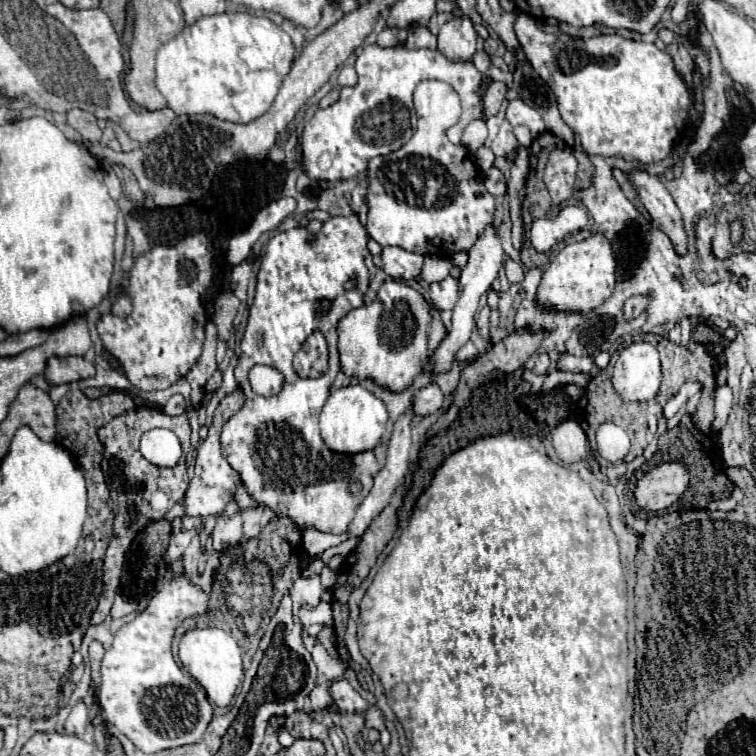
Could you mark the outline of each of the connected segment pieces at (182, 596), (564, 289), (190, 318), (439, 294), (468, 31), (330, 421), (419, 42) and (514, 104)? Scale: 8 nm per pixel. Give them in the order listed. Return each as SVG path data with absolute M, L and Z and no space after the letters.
M163 561L157 567L155 593L149 605L117 631L113 645L105 651L101 661L101 685L97 691L99 705L109 725L129 737L143 753L201 743L213 719L213 705L205 689L177 665L171 653L175 629L187 617L207 613L209 599L211 593L193 585L187 575L175 573L171 565Z
M591 235L589 239L573 245L565 245L563 251L547 265L541 285L537 289L537 301L541 305L557 307L563 311L593 311L607 301L616 285L616 262L611 244L603 235Z
M157 245L151 251L135 257L131 273L129 273L129 285L125 289L119 289L119 293L127 293L133 301L133 311L127 317L117 317L111 311L101 315L97 321L97 333L103 341L103 347L119 359L119 363L125 369L127 379L141 391L157 391L157 389L167 389L175 385L179 379L187 377L187 373L193 369L197 359L201 357L203 351L203 341L205 341L205 325L207 325L207 315L201 301L201 296L205 290L205 285L199 284L198 280L189 281L181 273L181 261L177 255L177 249Z
M449 277L449 279L443 279L441 283L431 283L429 295L431 295L433 305L439 311L451 311L453 305L457 303L457 297L459 297L457 281L453 277Z
M455 17L439 29L439 53L453 63L471 61L477 51L477 33L469 17Z
M347 385L333 389L321 411L321 437L325 445L337 453L361 453L373 449L387 425L387 405L363 385Z
M413 27L405 45L407 49L437 49L437 37L425 27Z
M521 99L509 101L509 105L507 105L507 121L509 121L513 127L517 127L517 125L529 127L529 131L531 131L533 137L537 137L539 133L545 131L545 123L543 123L541 115L539 115L531 105L527 105L527 103L521 101Z

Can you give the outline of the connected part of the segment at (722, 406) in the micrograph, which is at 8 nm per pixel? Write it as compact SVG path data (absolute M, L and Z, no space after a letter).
M721 385L717 387L715 393L715 421L713 421L713 433L719 431L725 423L727 423L727 415L731 411L731 403L733 403L733 389L729 385Z

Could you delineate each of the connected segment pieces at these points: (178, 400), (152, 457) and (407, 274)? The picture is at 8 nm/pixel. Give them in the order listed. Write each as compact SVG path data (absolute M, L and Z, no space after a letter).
M173 395L165 405L163 405L163 411L167 415L181 415L187 411L187 401L181 397L181 395Z
M153 429L141 437L141 455L159 469L167 469L179 463L181 445L169 429Z
M383 247L383 271L395 281L411 281L421 275L423 255L401 251L401 247Z

